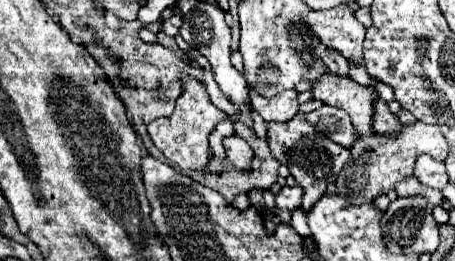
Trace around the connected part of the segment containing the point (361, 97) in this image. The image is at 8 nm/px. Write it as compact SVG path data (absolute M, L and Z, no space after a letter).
M326 72L318 80L314 80L314 98L342 108L350 114L360 136L370 136L372 132L372 114L374 114L374 96L372 88L356 84L352 78L336 76Z

